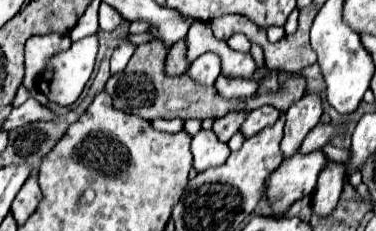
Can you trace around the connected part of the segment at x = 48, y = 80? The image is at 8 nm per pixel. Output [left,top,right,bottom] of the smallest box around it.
[37,36,99,106]

